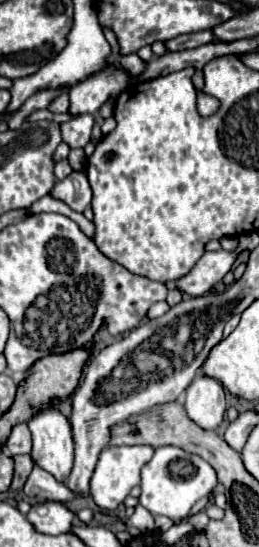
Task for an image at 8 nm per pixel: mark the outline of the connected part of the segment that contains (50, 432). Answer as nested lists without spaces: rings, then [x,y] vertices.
[[[48,407],[28,421],[32,431],[32,459],[38,467],[66,483],[74,465],[74,441],[68,419],[56,409]]]

